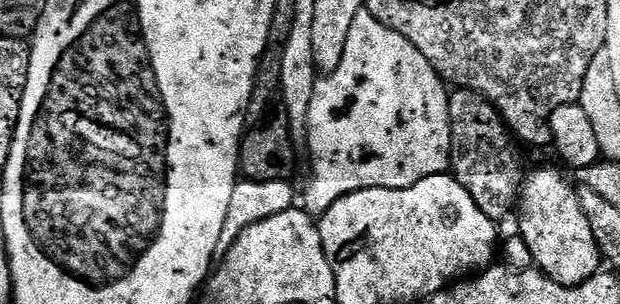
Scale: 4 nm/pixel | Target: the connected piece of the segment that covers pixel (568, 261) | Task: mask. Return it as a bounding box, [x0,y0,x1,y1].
[516,168,603,288]

